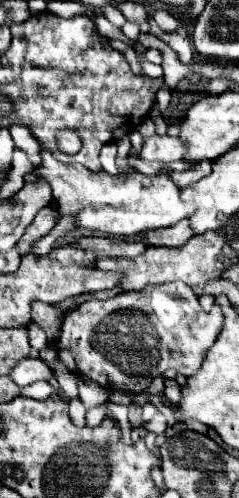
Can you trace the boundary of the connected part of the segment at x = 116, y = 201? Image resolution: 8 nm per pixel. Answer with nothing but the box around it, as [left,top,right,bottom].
[35,148,193,236]

